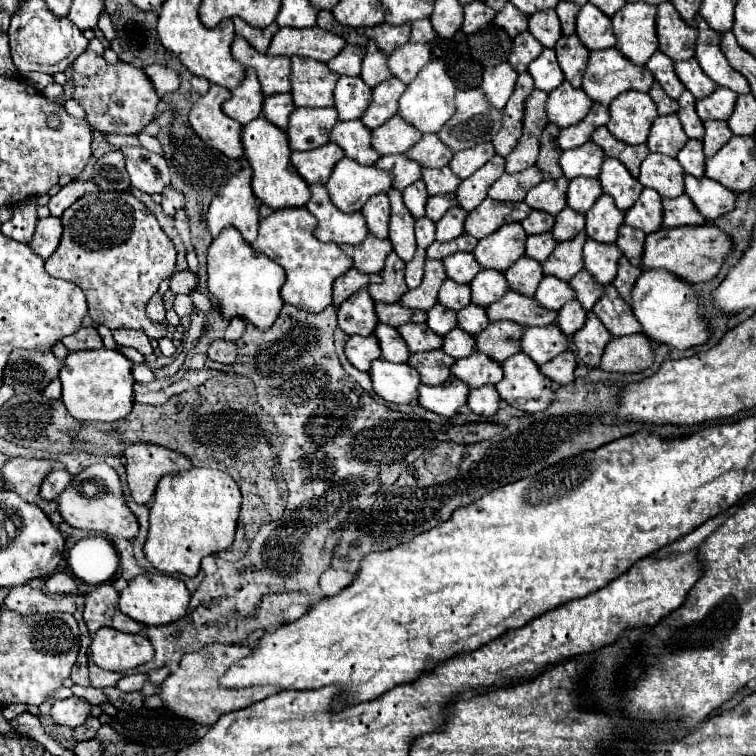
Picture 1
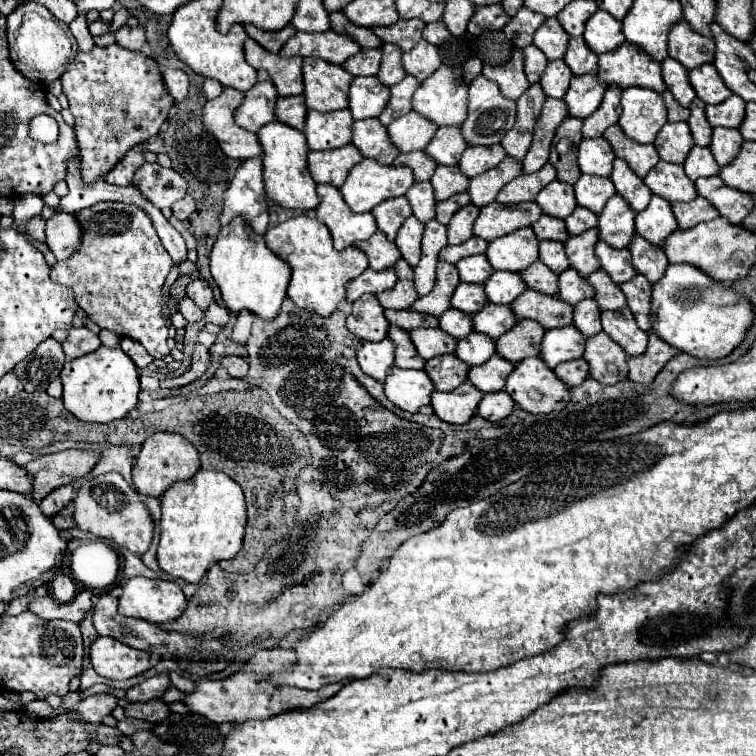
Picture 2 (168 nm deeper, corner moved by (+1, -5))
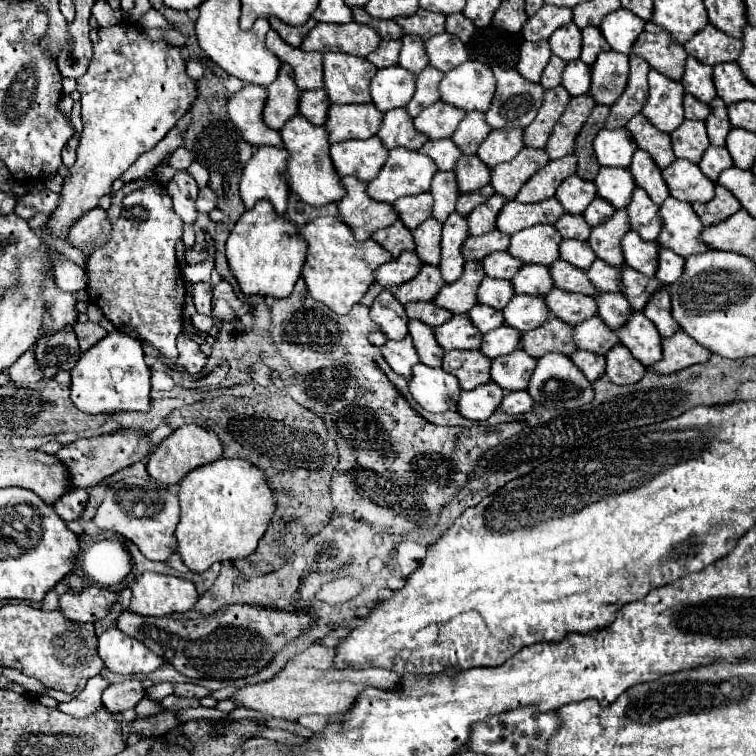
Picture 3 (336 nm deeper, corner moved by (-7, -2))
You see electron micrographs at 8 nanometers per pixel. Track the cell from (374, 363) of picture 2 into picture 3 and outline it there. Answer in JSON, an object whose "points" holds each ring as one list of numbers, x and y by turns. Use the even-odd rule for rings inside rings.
{"points":[[405,336,403,340,387,340,381,346,381,354,385,358,385,362,391,366,391,370,399,376,407,376,411,374,411,368,419,362,419,356,415,352,415,346,411,342,409,336]]}

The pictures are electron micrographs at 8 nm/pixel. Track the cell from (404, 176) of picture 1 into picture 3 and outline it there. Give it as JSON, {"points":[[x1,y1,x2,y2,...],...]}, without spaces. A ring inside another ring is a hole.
{"points":[[443,138,443,140,429,140,427,144,423,144,419,148,421,154,429,156,437,170,453,170,457,158,461,156,461,152,457,150,457,146,451,142,451,138]]}

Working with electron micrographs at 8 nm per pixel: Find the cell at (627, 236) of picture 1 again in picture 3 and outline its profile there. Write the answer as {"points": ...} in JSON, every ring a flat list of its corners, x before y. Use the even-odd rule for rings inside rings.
{"points":[[661,248,659,250,659,264,657,264,657,272,655,272,655,278,661,280,663,284,673,284,681,272,683,272,683,264,685,260,681,256,677,256,673,250,669,248]]}

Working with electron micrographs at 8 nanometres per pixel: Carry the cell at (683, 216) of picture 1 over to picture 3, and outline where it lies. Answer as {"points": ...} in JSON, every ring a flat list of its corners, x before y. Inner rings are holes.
{"points":[[719,184,715,186,715,198,711,202,705,202,705,204,693,202,691,206,693,206,695,214,701,218,703,226,717,224,717,222,733,216,741,208,741,204,737,202,737,198,729,190,725,190,723,186,719,186]]}

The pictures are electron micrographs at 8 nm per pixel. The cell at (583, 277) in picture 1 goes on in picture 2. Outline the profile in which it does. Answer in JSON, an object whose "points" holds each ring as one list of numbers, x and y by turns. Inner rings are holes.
{"points":[[603,269,591,273,587,279,589,279,589,283,595,287,595,299,597,299,599,307,601,307,603,311,605,311,605,309,617,311,617,309,621,309,621,307,627,305,627,299,625,299,625,295,621,293,621,287,617,287]]}

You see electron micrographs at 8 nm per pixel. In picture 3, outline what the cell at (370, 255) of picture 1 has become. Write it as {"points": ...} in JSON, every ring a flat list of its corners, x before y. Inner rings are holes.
{"points":[[399,220,395,224,391,224,389,228,385,228,385,230,377,230,371,238,377,244,381,244,389,254,393,254,393,258,397,258,405,250,415,250,411,232]]}

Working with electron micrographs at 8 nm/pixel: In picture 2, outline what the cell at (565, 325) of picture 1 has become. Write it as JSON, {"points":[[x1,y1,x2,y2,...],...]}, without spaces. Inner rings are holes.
{"points":[[583,299,581,303,575,305,575,313,573,313,573,325,585,335,585,337,593,337,595,333,601,331,601,309,597,309,597,301,593,299]]}

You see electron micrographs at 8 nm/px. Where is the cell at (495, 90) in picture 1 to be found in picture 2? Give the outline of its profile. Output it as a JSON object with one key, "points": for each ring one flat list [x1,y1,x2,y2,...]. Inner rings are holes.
{"points":[[513,49,511,59,505,65,483,67,483,75,491,81,497,81,501,87,501,93,507,99,519,99,521,93,525,93,525,89,531,85,525,77,525,71,523,71,521,49]]}

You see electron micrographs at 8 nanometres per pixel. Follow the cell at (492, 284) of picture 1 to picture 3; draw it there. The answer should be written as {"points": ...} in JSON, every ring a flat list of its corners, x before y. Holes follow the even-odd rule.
{"points":[[525,264,521,270,511,278,515,294,529,294,529,296,543,296,553,288,549,278,549,268,537,264]]}

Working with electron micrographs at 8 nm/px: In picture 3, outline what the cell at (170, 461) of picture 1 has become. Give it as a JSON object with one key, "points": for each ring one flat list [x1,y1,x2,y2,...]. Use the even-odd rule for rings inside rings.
{"points":[[189,424,189,426,181,426,175,428,173,434,169,434,149,456,147,462,147,472,151,478,155,478,161,484,177,484,185,478,185,474,189,474,193,468,205,466,215,462,217,458,221,458,221,442,217,440,217,436,197,424]]}

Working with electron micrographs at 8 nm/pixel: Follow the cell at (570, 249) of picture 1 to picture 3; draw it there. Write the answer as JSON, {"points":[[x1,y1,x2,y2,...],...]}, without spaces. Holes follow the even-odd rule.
{"points":[[617,210,613,218,607,222,591,228,591,236,587,244,595,252,599,260,603,260,609,266,621,266,621,238,629,232,629,220,625,218,625,210]]}

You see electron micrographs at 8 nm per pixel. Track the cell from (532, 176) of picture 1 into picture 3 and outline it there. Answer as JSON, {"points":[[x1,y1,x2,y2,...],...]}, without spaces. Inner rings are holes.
{"points":[[573,154,547,162,537,174,533,174,525,182,525,186,519,190,515,200,517,202,541,202,541,200,555,196,557,186,565,178,575,174,575,168,577,168,577,158,573,158]]}

